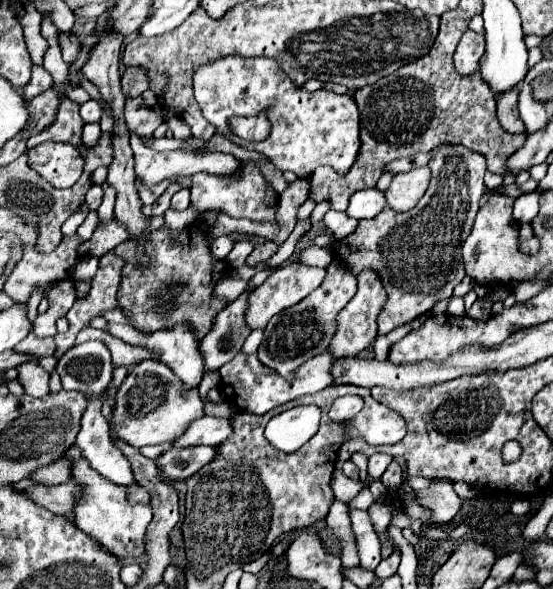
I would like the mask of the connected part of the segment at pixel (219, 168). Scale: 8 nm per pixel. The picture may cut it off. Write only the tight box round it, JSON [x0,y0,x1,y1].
[131,131,241,185]

